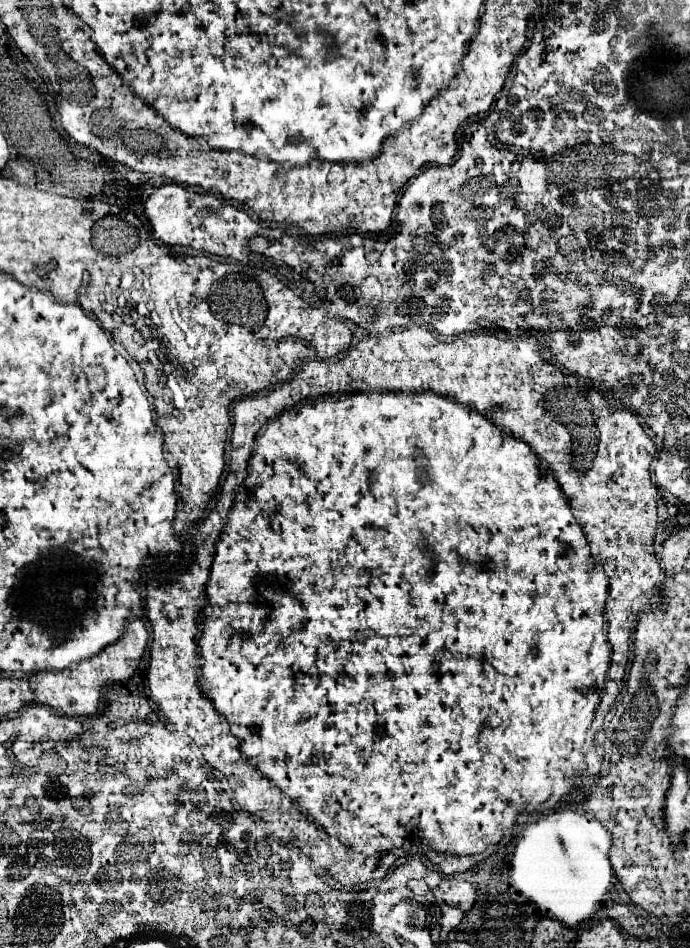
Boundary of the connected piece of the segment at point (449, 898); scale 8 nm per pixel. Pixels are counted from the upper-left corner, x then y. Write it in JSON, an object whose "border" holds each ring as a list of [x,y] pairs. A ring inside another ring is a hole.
{"border":[[[443,877],[439,883],[441,891],[443,891],[443,901],[449,905],[455,905],[463,911],[469,911],[475,903],[477,891],[471,883],[463,881],[463,879],[455,879],[455,877]]]}

